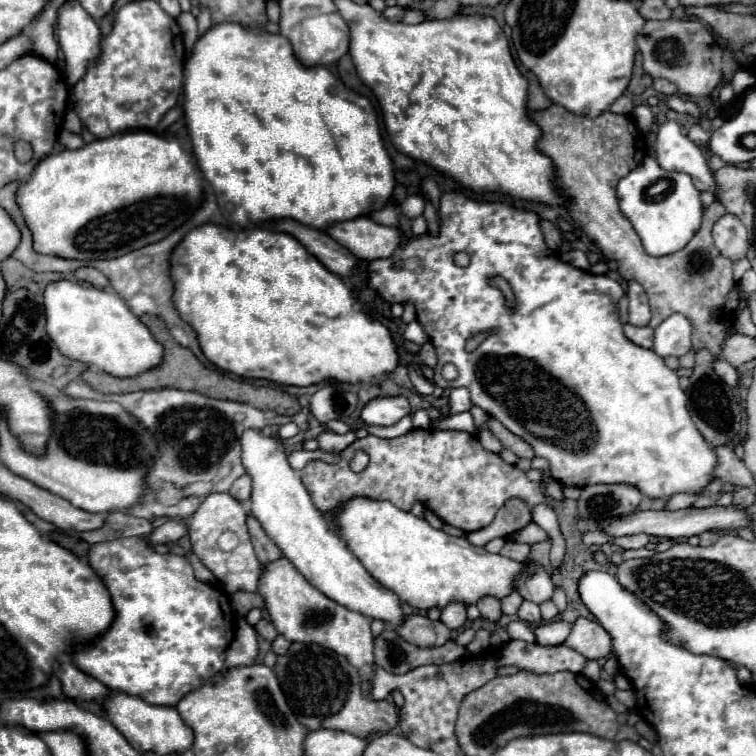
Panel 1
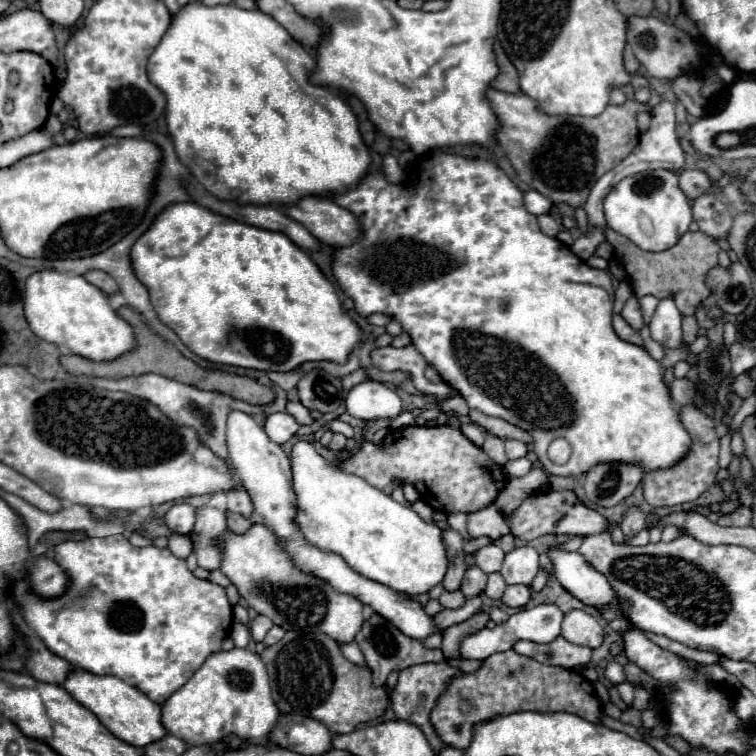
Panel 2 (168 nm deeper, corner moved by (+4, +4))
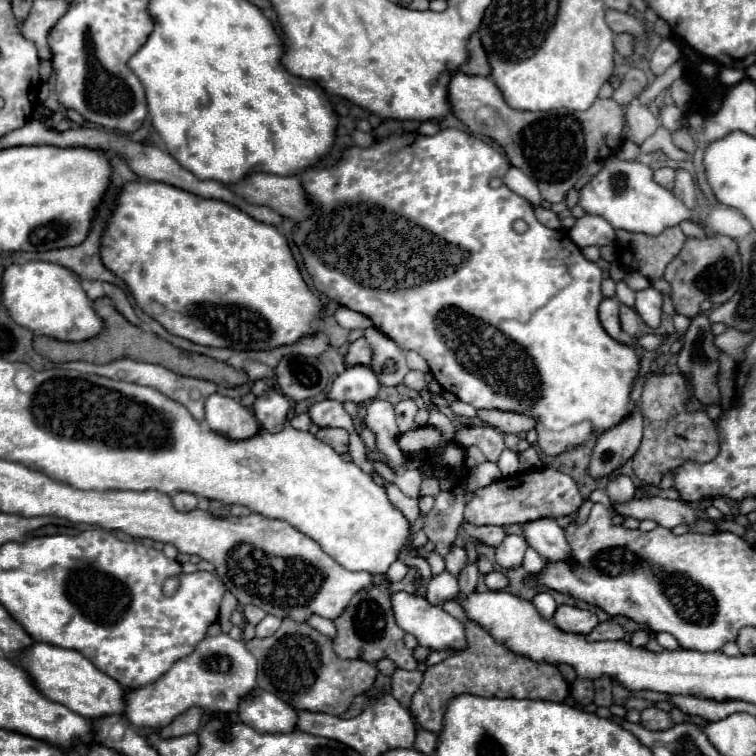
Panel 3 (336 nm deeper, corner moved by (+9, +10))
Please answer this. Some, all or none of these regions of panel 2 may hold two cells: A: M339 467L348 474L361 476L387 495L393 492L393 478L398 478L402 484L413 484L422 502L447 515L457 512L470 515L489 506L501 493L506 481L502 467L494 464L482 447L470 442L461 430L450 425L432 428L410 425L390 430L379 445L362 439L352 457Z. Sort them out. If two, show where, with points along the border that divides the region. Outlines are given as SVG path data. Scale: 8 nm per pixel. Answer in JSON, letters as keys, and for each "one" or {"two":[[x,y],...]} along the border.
{"A":"one"}

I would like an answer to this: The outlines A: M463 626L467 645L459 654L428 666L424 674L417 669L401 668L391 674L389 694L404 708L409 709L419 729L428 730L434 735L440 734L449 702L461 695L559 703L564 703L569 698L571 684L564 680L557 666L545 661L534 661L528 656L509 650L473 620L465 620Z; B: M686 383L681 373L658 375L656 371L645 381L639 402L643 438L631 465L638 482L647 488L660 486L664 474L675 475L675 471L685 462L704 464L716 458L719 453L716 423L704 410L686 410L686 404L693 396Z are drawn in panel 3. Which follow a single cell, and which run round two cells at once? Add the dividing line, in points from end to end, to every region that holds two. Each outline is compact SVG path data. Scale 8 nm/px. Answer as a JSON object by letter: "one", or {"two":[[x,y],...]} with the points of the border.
{"A":{"two":[[423,674],[420,685],[411,697],[409,708]]},"B":"one"}

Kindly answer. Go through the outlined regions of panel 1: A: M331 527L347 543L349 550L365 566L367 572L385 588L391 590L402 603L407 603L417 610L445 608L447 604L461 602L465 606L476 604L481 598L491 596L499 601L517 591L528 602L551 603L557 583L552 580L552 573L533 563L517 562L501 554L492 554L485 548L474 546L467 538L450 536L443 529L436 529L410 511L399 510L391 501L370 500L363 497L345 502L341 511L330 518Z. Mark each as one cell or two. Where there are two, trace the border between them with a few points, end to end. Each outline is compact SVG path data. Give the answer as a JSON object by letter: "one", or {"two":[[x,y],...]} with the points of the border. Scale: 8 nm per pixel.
{"A":{"two":[[530,563],[529,565],[533,572],[520,576],[514,582],[515,590]]}}

